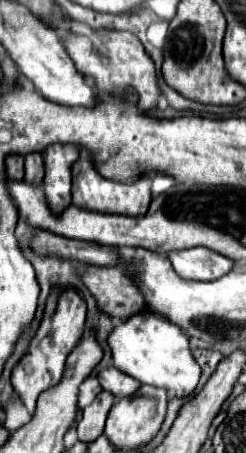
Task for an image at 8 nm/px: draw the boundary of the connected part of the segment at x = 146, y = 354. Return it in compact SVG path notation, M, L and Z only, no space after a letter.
M143 312L129 316L113 328L113 332L107 338L107 344L111 348L115 366L125 374L131 374L141 384L167 388L175 396L189 396L199 382L201 368L191 354L187 334L183 334L179 326L167 322L159 314Z

